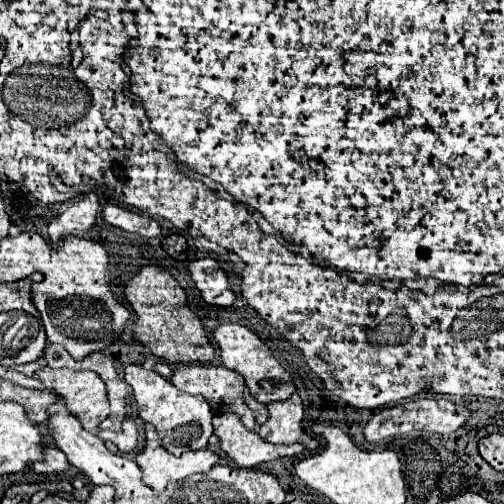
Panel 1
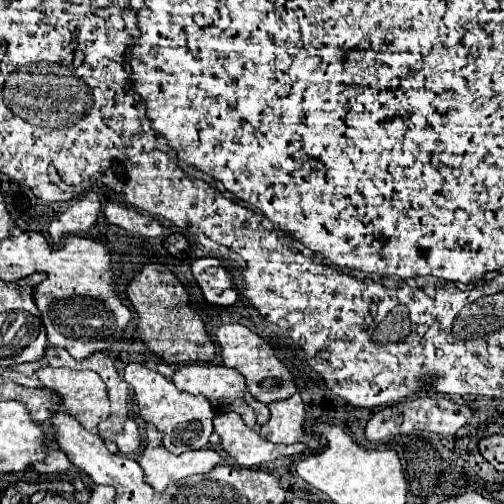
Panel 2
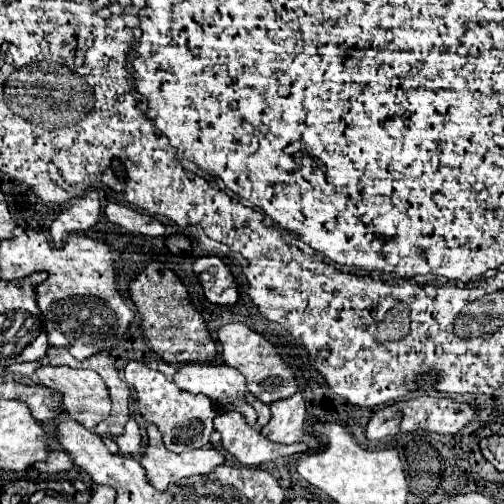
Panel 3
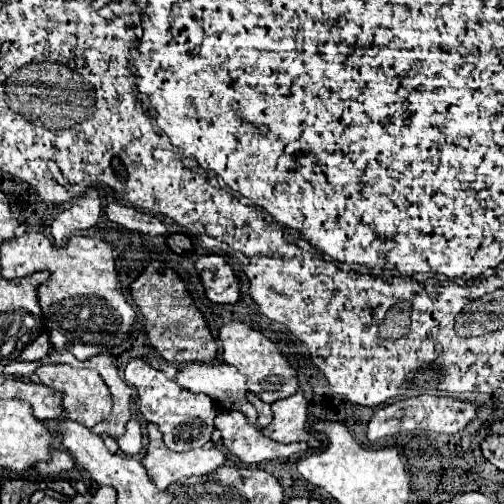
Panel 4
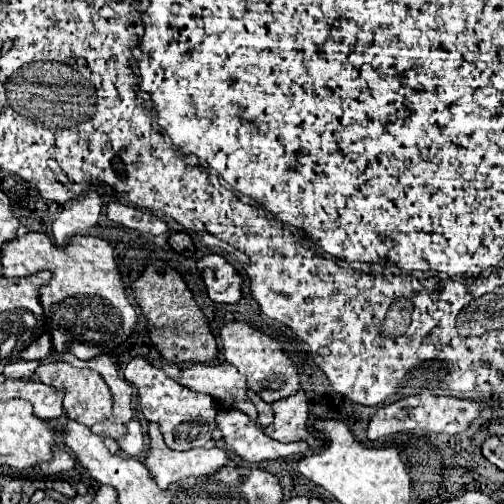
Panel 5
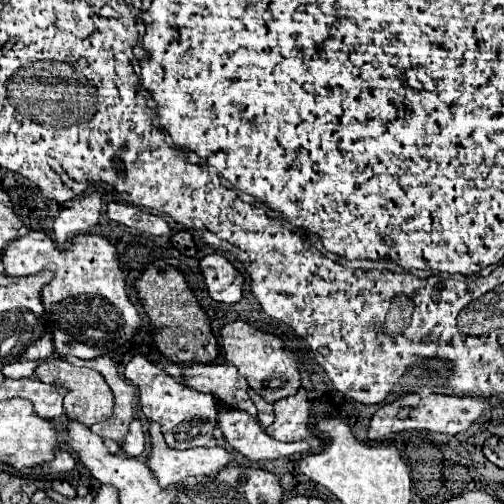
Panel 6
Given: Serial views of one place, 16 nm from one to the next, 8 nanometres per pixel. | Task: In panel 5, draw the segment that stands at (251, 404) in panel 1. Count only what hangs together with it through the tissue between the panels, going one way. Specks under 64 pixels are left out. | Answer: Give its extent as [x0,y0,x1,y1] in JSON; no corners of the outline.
[248,390,274,428]

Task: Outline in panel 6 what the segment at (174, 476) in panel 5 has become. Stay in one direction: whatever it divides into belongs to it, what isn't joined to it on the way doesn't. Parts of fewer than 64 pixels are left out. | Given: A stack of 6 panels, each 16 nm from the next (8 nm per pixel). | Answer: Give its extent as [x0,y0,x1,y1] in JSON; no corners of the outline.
[146,422,232,488]

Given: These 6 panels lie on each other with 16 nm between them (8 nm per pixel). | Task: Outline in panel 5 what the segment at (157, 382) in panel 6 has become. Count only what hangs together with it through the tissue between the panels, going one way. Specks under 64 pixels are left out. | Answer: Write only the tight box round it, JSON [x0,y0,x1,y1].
[124,358,216,452]

